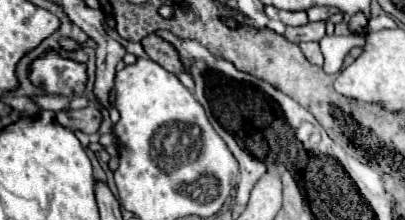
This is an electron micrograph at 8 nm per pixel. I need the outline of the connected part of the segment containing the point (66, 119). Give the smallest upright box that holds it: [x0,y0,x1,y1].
[56,106,100,134]

